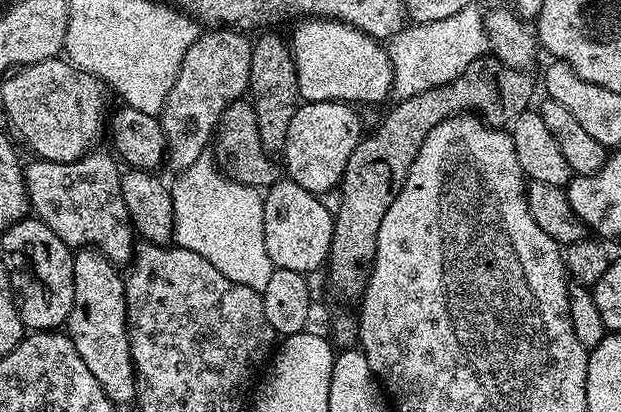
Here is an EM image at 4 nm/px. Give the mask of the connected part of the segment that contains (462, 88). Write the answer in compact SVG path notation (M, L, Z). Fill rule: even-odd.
M485 55L474 59L458 79L450 83L440 85L437 89L422 91L422 95L414 95L399 100L396 106L384 117L384 122L367 135L364 135L350 157L346 159L345 173L341 177L338 186L340 202L334 205L334 224L332 227L332 242L326 262L328 269L328 289L340 301L359 302L364 296L368 280L372 274L372 261L376 258L376 244L378 243L378 227L382 227L382 215L390 211L390 203L398 199L398 191L402 191L402 183L408 174L410 163L418 155L426 135L440 121L447 117L458 117L461 115L471 115L479 117L488 125L493 125L495 129L504 129L511 126L518 115L529 112L532 101L532 81L527 72L517 69L505 69L504 65L494 55Z

